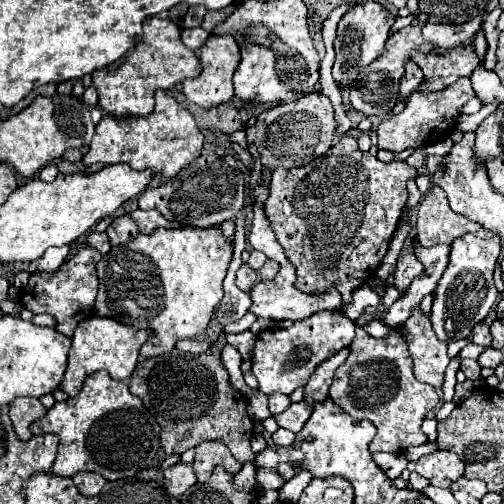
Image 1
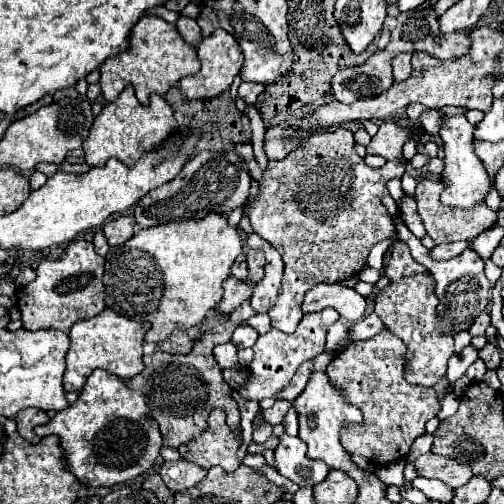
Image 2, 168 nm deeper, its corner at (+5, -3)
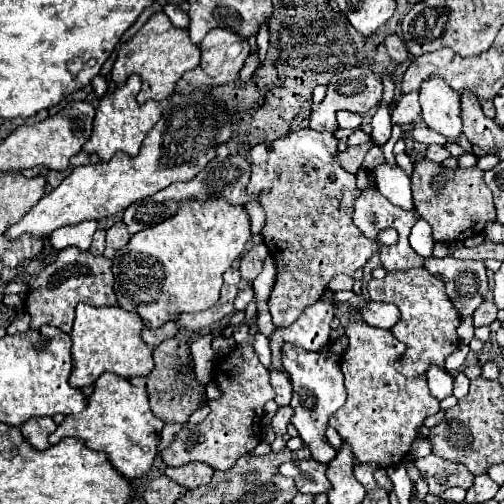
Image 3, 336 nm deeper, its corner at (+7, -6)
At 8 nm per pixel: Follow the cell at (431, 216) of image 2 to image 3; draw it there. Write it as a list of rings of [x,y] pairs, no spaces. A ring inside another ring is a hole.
[[[419,160],[411,178],[415,210],[433,228],[433,240],[443,244],[457,244],[473,234],[481,234],[489,220],[495,220],[493,196],[483,182],[483,170],[457,168],[447,170],[431,160]]]

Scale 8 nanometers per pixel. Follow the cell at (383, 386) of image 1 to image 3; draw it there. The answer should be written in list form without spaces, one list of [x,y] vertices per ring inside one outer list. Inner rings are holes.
[[[357,320],[345,328],[345,334],[349,336],[349,348],[341,356],[341,372],[345,376],[347,402],[331,416],[329,426],[351,446],[351,452],[359,462],[373,462],[383,468],[401,464],[417,438],[423,420],[441,410],[439,400],[431,396],[423,376],[409,380],[393,368],[393,362],[407,346],[389,330],[373,328],[363,320]]]

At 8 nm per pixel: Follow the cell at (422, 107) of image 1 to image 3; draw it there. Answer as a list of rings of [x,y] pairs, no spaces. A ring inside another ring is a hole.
[[[369,140],[367,144],[359,144],[359,146],[347,148],[345,152],[339,154],[341,166],[343,166],[347,172],[357,172],[357,170],[361,168],[361,162],[363,162],[365,154],[367,154],[371,148],[375,148],[375,142],[373,142],[373,140]]]

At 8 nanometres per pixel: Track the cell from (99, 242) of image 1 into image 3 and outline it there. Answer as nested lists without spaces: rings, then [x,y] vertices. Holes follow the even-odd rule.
[[[97,230],[97,232],[93,234],[93,244],[91,244],[89,252],[101,256],[103,250],[105,250],[105,230]]]

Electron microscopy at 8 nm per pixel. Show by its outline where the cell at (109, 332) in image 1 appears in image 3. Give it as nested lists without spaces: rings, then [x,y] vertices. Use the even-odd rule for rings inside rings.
[[[79,304],[75,308],[75,322],[71,330],[71,376],[69,384],[73,388],[91,386],[103,372],[113,372],[121,378],[147,376],[153,370],[151,348],[141,340],[144,323],[139,314],[125,312],[119,306],[93,308],[89,304]]]

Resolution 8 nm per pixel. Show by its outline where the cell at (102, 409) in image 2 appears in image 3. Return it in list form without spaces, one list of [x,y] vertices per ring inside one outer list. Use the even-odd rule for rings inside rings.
[[[105,372],[97,378],[93,394],[87,398],[87,406],[79,414],[65,416],[65,420],[57,426],[57,430],[49,436],[51,444],[73,436],[85,442],[87,448],[97,452],[105,452],[113,468],[127,480],[141,478],[153,464],[155,448],[161,438],[163,422],[151,412],[147,392],[143,386],[133,386],[129,380]]]

